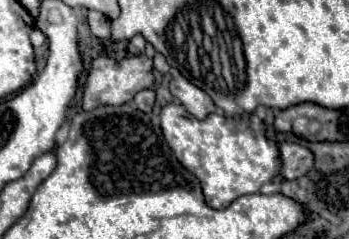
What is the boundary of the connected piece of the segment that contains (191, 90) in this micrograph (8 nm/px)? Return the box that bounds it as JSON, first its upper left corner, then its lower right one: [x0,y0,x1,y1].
[170,77,216,119]

